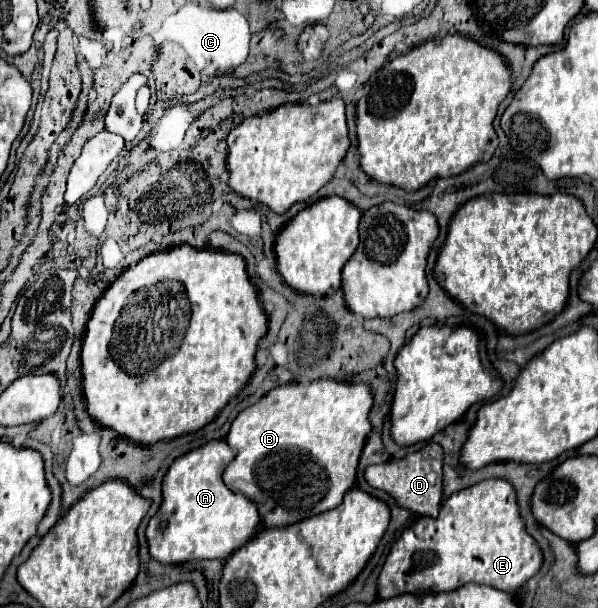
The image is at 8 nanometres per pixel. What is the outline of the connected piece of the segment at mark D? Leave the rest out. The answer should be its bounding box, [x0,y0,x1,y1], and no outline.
[365,444,443,518]

